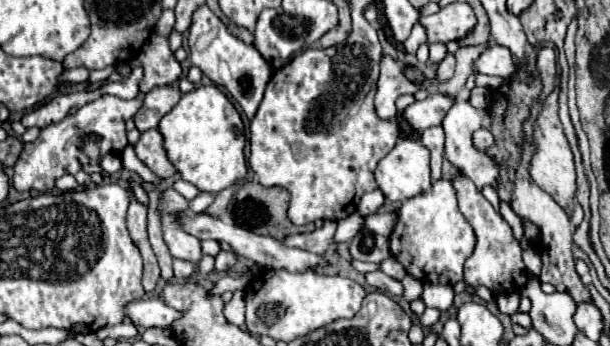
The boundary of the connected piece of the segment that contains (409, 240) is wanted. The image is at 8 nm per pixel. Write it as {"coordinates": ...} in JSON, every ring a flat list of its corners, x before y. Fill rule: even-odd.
{"coordinates":[[439,180,431,190,405,200,399,208,399,220,391,234,391,254,405,270,421,282,455,284,463,280,463,264,477,242,475,230,457,206,457,192,449,180]]}

